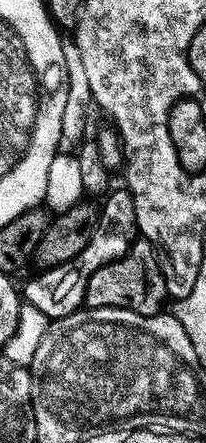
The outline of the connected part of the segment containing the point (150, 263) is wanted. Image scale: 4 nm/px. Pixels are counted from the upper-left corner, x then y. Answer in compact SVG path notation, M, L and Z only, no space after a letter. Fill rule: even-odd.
M134 240L132 247L119 259L99 267L85 288L85 309L130 309L141 317L154 317L162 312L161 305L167 301L165 292L165 273L159 253L155 246L147 240ZM157 257L158 261L157 262Z

